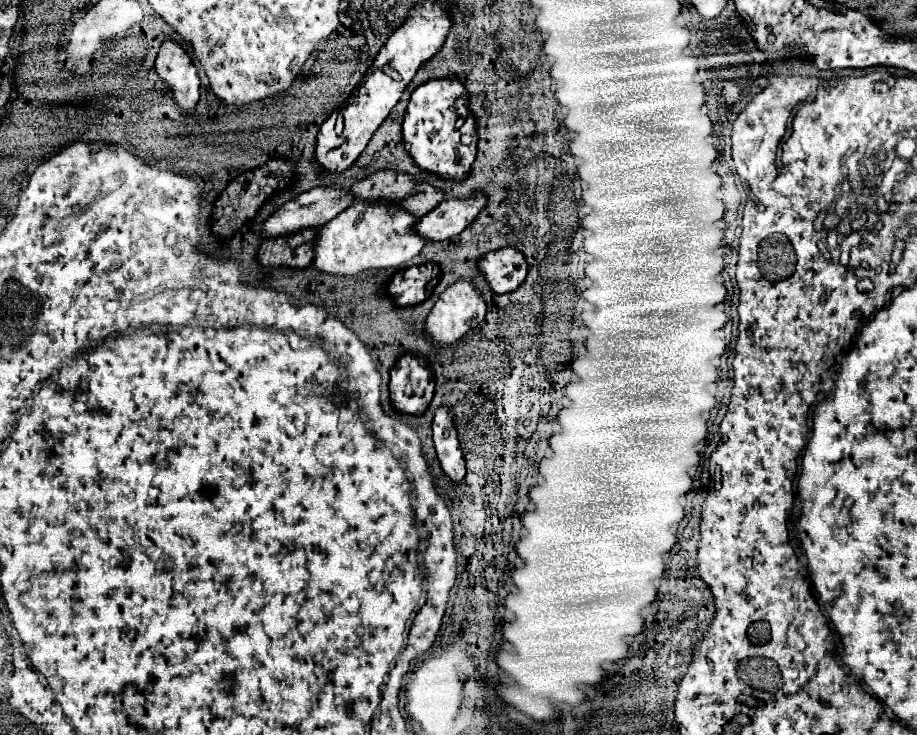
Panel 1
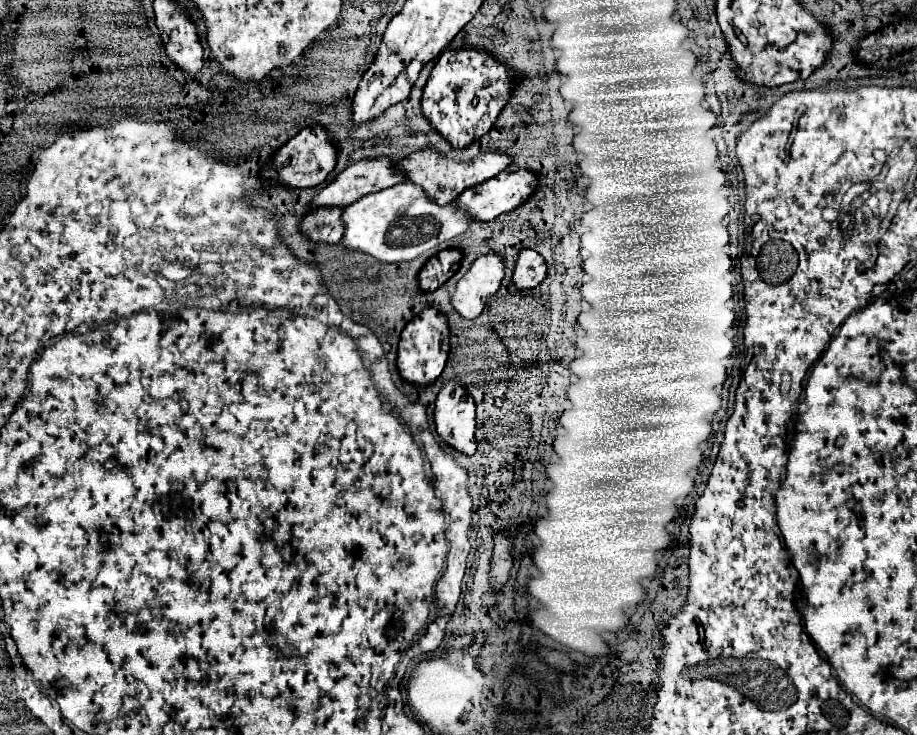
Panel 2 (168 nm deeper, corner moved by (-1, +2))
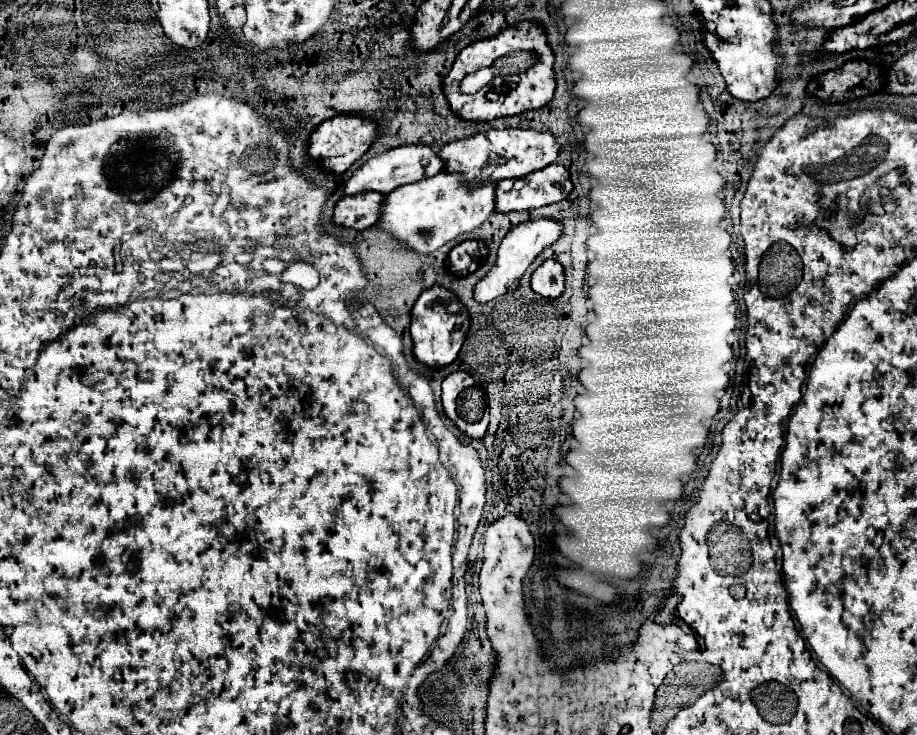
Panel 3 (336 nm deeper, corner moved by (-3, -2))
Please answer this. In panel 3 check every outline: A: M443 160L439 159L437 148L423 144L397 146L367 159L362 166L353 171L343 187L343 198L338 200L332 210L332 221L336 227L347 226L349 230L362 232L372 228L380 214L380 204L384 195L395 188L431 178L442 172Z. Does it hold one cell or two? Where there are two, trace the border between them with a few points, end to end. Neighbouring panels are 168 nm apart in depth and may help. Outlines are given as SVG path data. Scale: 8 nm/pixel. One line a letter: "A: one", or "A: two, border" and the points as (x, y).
A: two, border (384, 194), (368, 190), (343, 197)

